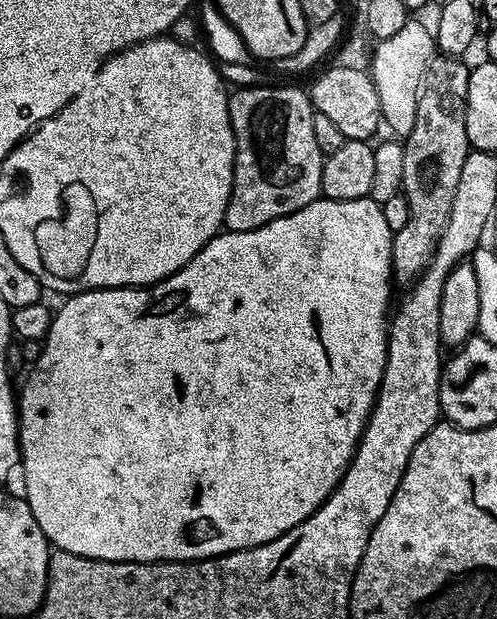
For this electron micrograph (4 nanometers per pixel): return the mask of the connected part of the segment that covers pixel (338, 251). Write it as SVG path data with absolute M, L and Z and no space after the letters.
M321 198L308 204L294 214L286 214L258 230L245 232L221 231L182 270L166 277L159 284L146 288L95 288L93 292L78 292L67 297L68 300L59 309L55 309L52 325L44 335L42 354L36 364L31 365L28 377L24 380L24 389L18 392L18 415L20 417L20 464L24 468L24 489L22 495L28 501L30 510L42 526L42 534L53 549L78 554L91 560L109 560L115 564L154 564L157 562L187 562L189 560L207 560L209 556L225 556L228 552L241 552L247 548L257 548L263 544L274 542L286 530L294 530L298 522L310 518L314 510L326 502L326 498L344 477L344 471L356 453L356 445L364 433L364 425L372 413L372 405L376 402L376 394L380 390L380 379L384 376L384 367L388 361L388 326L390 323L390 306L388 295L394 289L392 275L392 237L394 233L383 218L383 210L379 203L365 198L362 200L329 200Z

